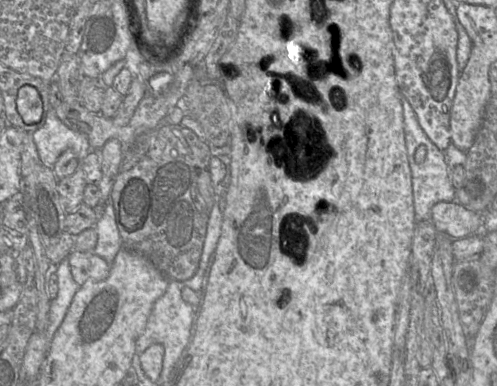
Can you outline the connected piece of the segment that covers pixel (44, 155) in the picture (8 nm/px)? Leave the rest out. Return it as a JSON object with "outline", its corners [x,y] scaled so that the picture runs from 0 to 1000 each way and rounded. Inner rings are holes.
{"outline":[[[105,277],[95,290],[87,326],[68,339],[64,352],[80,420],[101,435],[135,386],[143,386],[159,415],[189,391],[175,355],[133,326]]]}

